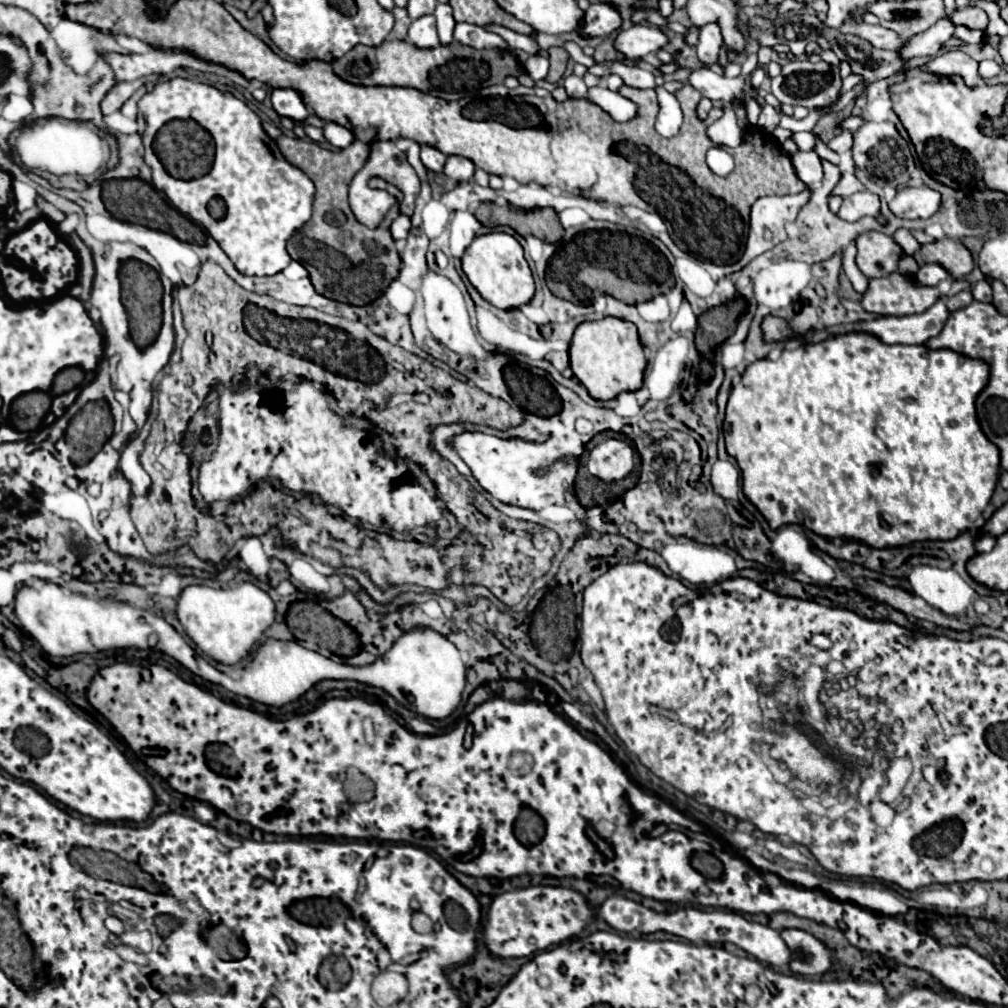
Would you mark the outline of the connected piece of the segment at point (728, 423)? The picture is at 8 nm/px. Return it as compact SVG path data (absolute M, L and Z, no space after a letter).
M845 333L835 339L825 339L815 345L799 347L795 351L783 349L777 361L761 359L751 363L741 383L737 383L729 395L723 435L727 453L735 457L741 475L743 475L743 493L767 519L771 529L781 525L797 523L821 537L841 537L865 543L869 547L901 547L913 541L947 541L961 535L961 531L973 529L983 509L987 507L993 489L997 485L999 469L999 451L983 435L977 415L975 415L975 397L983 391L989 379L989 367L979 359L969 359L949 349L927 349L925 345L885 345L877 337L867 333Z

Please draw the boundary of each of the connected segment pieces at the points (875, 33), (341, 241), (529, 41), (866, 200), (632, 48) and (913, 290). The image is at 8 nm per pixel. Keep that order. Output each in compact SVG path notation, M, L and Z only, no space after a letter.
M843 23L841 33L851 33L851 35L859 35L863 39L867 39L873 47L879 49L901 49L907 39L901 39L895 31L889 31L881 25L867 25L867 23Z
M281 135L277 145L283 157L299 167L315 185L315 201L313 201L313 217L299 231L303 235L303 243L293 245L291 255L309 271L309 279L319 295L327 299L363 307L377 301L385 289L397 279L401 269L401 259L395 249L395 241L389 233L391 221L399 215L399 199L401 191L383 179L371 179L369 187L385 189L397 197L397 203L387 213L383 223L377 229L367 229L361 225L347 203L347 187L355 173L365 165L369 157L369 145L363 141L353 141L343 151L329 151L313 141L303 141L297 137Z
M487 25L485 29L491 29L493 33L501 35L511 45L511 49L525 49L529 55L539 55L539 45L529 35L519 35L519 33L513 33L513 31L503 29L503 27L497 27L497 25Z
M859 191L859 193L853 193L853 195L845 197L837 215L845 221L859 221L861 217L873 215L881 223L885 223L881 213L879 213L879 197L871 191Z
M647 23L631 25L629 29L619 29L617 37L613 41L615 51L629 59L641 59L651 51L661 49L667 43L667 35Z
M891 273L883 279L869 279L869 289L863 293L863 309L875 315L905 317L929 309L941 297L935 287L917 287L913 279Z

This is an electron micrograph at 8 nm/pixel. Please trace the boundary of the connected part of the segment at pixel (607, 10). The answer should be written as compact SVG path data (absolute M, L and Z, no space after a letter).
M595 3L585 11L585 23L579 27L579 33L587 39L607 37L621 27L619 13L607 3Z

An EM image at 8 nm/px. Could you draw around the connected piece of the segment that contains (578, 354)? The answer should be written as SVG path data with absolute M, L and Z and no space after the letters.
M605 317L601 321L585 321L575 329L569 349L569 367L575 379L587 389L593 399L609 401L623 391L637 391L643 385L645 371L643 345L637 335L637 327L629 321Z

